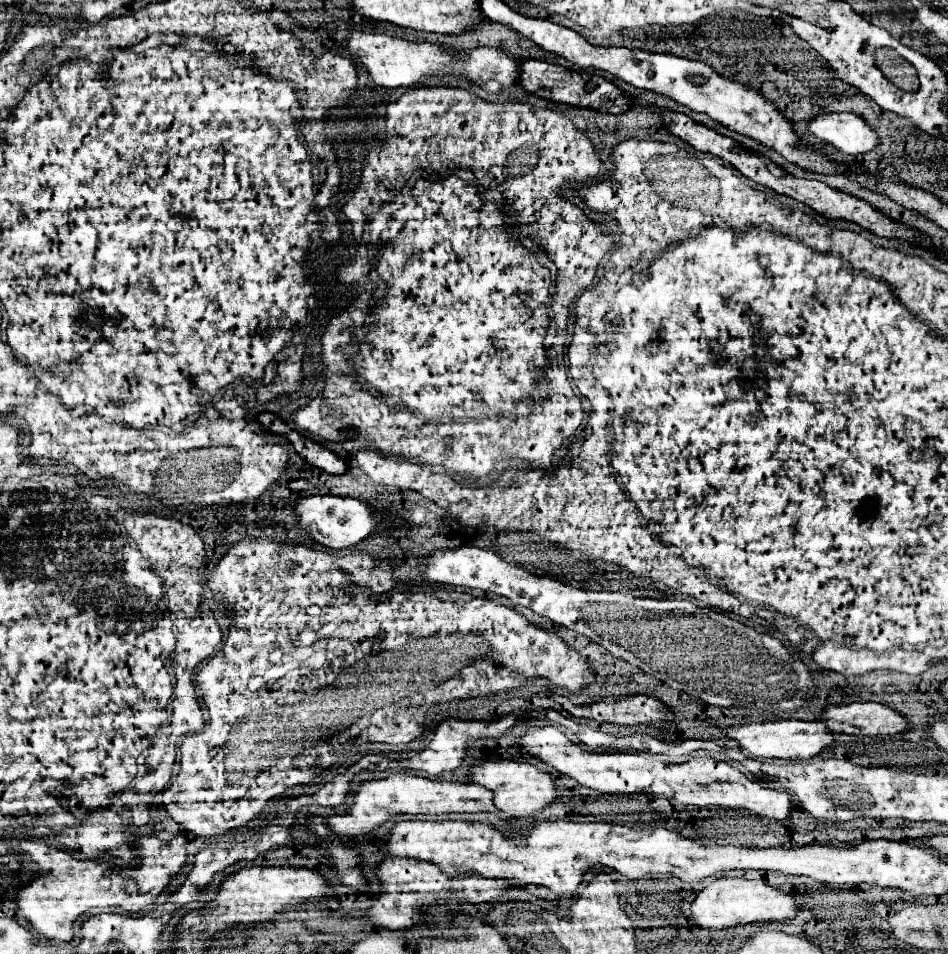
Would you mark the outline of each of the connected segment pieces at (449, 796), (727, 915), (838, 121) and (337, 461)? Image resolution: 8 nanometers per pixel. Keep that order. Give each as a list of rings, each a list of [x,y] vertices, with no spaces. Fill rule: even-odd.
[[[392,773],[386,779],[370,779],[362,781],[360,789],[354,793],[354,803],[350,811],[344,815],[328,815],[326,827],[336,835],[364,835],[378,829],[378,825],[392,821],[396,813],[458,813],[458,811],[496,811],[492,803],[492,793],[480,785],[464,785],[464,783],[446,783],[424,779],[408,773]]]
[[[718,877],[712,885],[704,887],[690,907],[690,917],[698,927],[706,929],[726,929],[732,925],[746,923],[766,923],[766,921],[784,921],[796,915],[796,903],[790,895],[776,891],[764,881],[750,881],[744,877]]]
[[[820,113],[808,119],[808,133],[846,155],[858,155],[878,145],[878,135],[854,113]]]
[[[320,447],[316,451],[316,463],[318,463],[316,467],[324,469],[328,473],[344,473],[346,471],[346,463],[340,457],[336,457],[334,453],[330,453],[328,449],[324,449],[324,447]]]

